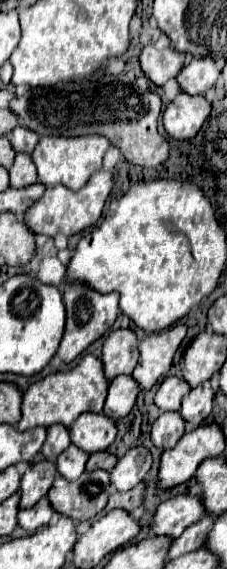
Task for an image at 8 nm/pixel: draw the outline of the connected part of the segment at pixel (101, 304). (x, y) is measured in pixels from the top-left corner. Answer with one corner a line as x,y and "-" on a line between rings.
75,282
75,286
65,286
63,302
67,310
67,326
59,346
59,356
63,362
75,360
93,340
101,338
115,322
119,314
119,294
95,294
91,286
83,286
83,282

